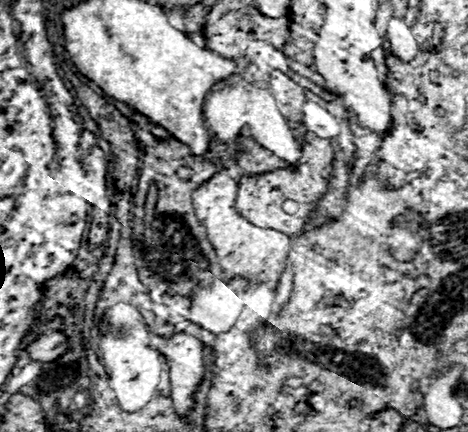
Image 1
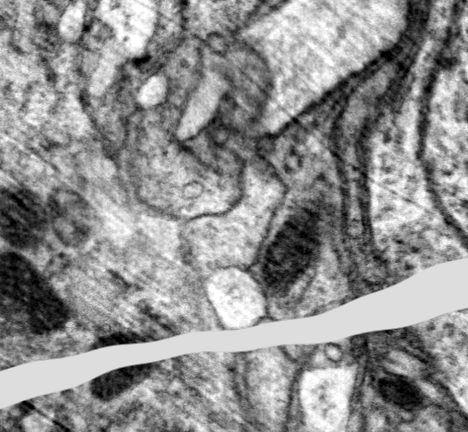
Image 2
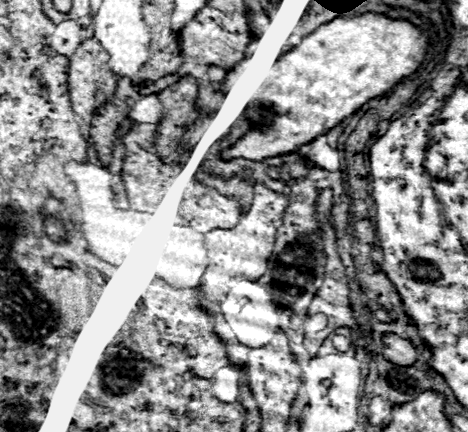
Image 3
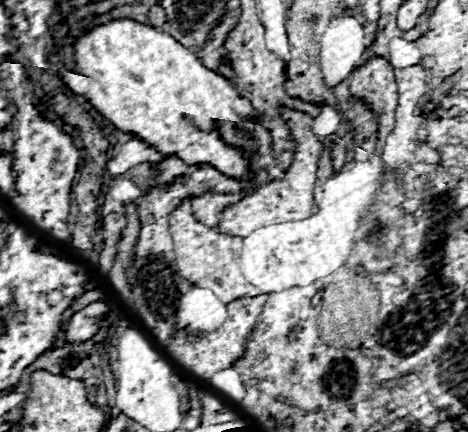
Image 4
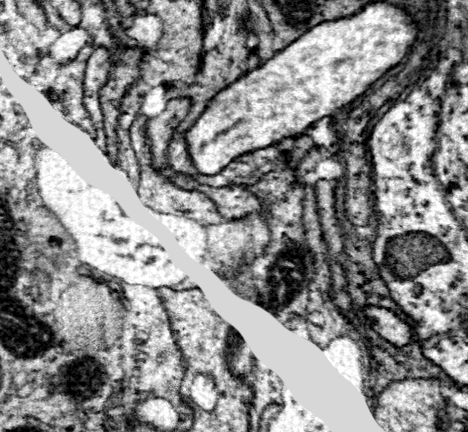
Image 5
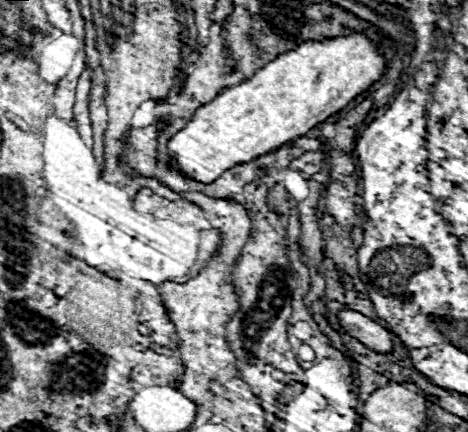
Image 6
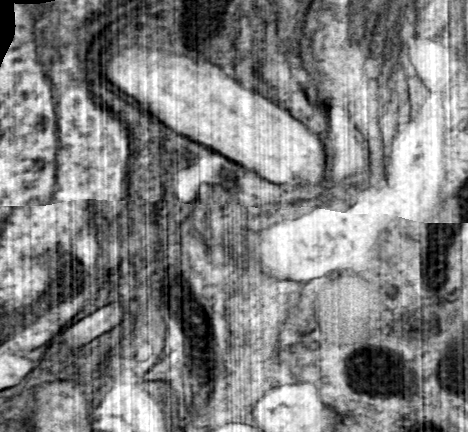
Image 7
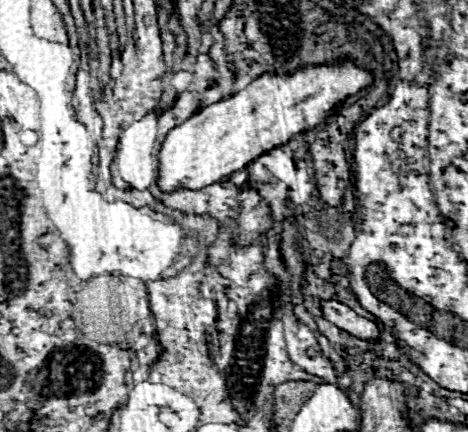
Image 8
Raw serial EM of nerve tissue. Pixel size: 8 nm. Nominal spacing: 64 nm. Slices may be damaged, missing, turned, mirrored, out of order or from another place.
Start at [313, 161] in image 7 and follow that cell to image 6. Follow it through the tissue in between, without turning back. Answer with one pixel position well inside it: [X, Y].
[294, 94]

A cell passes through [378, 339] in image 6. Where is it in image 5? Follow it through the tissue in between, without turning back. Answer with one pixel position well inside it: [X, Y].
[394, 330]

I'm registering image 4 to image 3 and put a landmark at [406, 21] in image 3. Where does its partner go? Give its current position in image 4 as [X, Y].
[88, 20]

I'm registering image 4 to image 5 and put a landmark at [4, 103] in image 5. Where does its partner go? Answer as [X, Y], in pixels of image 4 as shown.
[463, 105]

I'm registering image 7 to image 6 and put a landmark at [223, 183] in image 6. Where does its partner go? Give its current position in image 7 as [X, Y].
[261, 183]

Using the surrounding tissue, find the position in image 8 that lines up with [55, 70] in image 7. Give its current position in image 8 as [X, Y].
[429, 70]

